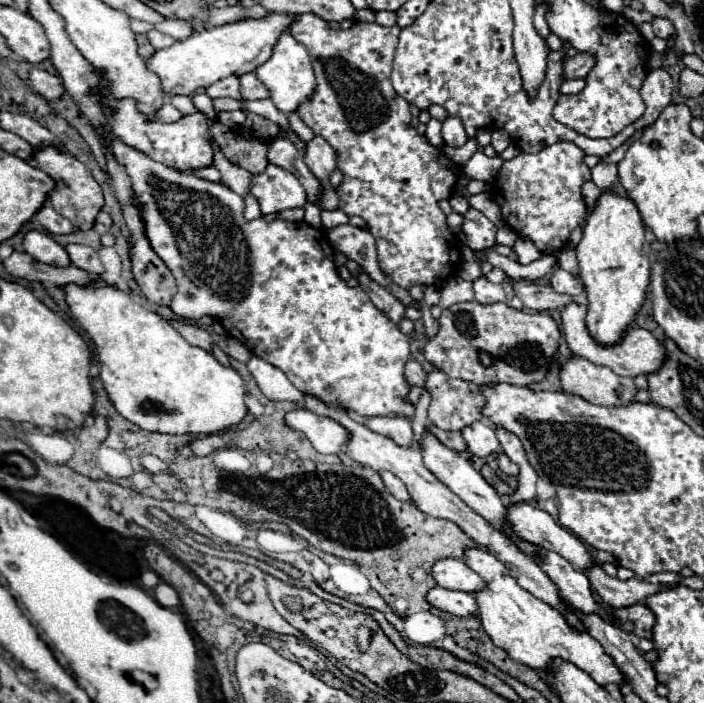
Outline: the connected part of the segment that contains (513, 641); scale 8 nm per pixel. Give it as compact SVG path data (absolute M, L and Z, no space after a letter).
M470 547L466 549L462 559L472 571L476 571L486 581L486 589L474 593L484 631L494 641L494 645L504 649L514 661L532 669L548 669L550 659L558 657L586 671L598 685L606 683L622 685L622 675L618 667L612 663L612 659L604 653L602 645L588 633L572 629L566 623L566 619L548 603L534 597L532 593L526 593L526 589L522 589L514 581L506 565L502 565L502 561L498 561L490 551Z

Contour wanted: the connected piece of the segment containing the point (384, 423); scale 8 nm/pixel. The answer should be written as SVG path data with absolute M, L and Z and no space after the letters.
M348 411L348 415L354 421L366 425L368 429L390 437L398 445L410 445L410 441L412 441L412 427L410 427L410 421L406 417L398 417L398 415L390 415L390 417L364 417L364 415L354 413L354 411Z

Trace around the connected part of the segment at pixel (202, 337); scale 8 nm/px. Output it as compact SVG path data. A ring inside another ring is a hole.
M168 321L168 323L174 325L174 329L178 329L178 333L180 333L188 343L210 351L212 339L210 339L210 335L208 335L200 325L196 325L196 323L184 323L184 321Z

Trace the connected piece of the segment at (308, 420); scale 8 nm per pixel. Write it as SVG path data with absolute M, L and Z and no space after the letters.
M308 409L290 411L286 423L292 429L302 431L320 453L342 453L342 445L346 445L346 437L350 437L342 425L330 421L330 417L310 413Z

